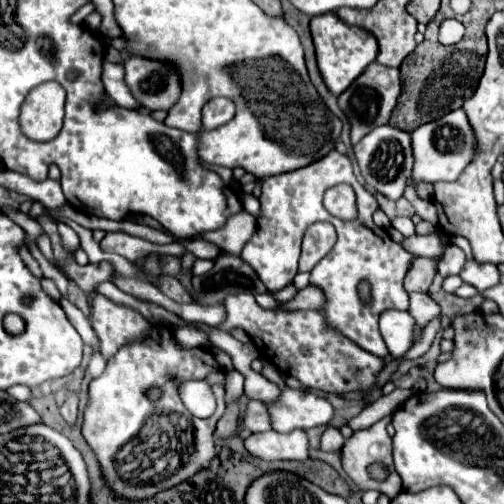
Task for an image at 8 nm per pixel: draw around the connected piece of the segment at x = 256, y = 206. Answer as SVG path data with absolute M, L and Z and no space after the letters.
M242 192L241 201L244 209L247 212L252 214L256 218L260 215L260 203L253 194Z

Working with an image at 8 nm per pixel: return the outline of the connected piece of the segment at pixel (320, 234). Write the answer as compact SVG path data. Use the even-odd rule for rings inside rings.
M324 222L312 224L303 237L298 272L312 270L314 264L320 258L324 258L334 244L336 244L336 230L332 224L324 224Z

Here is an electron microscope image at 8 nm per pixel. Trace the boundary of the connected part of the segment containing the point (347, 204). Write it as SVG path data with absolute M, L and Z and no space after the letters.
M334 186L324 194L324 206L334 216L342 220L352 220L356 216L354 190L350 186Z

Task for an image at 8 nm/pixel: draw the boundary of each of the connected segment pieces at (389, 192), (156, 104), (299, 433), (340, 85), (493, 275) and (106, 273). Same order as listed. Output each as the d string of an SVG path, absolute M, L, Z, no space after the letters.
M380 126L372 130L372 134L364 136L358 142L358 146L354 146L354 156L356 156L356 162L368 186L384 194L388 200L398 200L402 196L408 174L412 170L412 148L410 148L408 132L396 130L392 126Z
M130 58L124 64L124 82L132 96L148 110L170 110L180 96L180 80L176 72L162 62Z
M268 430L262 434L252 434L244 440L244 446L250 454L262 460L308 460L308 434L304 430L292 430L280 434Z
M334 12L314 16L310 20L310 34L312 34L312 40L314 40L314 48L316 48L316 62L318 62L320 76L324 80L326 88L334 96L342 94L364 72L364 68L370 62L374 62L374 58L378 54L376 38L370 32L340 22Z
M468 260L464 270L460 272L460 278L472 286L478 288L478 292L484 292L500 282L500 272L494 264L480 264L476 260Z
M100 262L100 264L86 264L86 266L80 266L80 264L72 264L68 266L68 276L84 290L84 292L94 292L94 286L98 282L104 282L104 280L110 280L112 278L112 264L110 262Z

